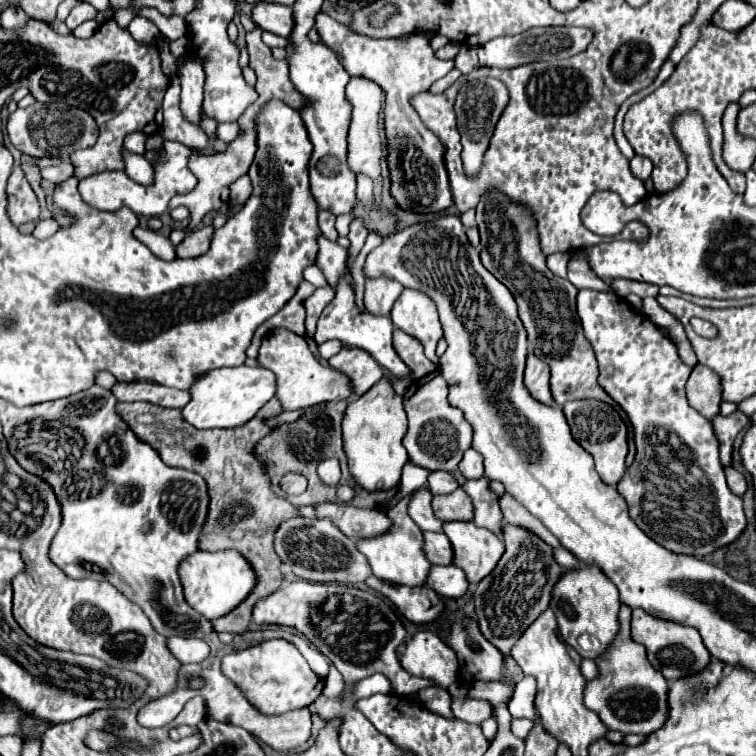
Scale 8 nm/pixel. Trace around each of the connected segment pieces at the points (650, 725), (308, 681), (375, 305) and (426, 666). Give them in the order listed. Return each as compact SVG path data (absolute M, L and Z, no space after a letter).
M621 606L619 624L621 630L603 658L597 658L599 678L587 682L585 688L585 706L593 710L609 730L619 730L623 734L653 734L667 722L669 704L667 704L667 680L659 670L655 670L641 644L633 642L629 636L631 608Z
M267 640L263 644L227 654L223 658L223 674L233 678L245 698L263 714L283 714L295 708L305 708L323 690L321 678L309 668L303 654L287 640Z
M367 278L365 284L365 308L371 314L387 316L403 292L403 286L389 278Z
M417 632L405 646L401 666L413 676L431 678L441 688L447 688L457 680L459 660L457 654L433 632Z

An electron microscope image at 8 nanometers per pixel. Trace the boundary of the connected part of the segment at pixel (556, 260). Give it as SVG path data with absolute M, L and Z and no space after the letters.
M555 252L555 254L547 256L547 264L551 266L551 270L555 270L563 278L567 276L567 262L569 262L569 256L561 254L561 252Z

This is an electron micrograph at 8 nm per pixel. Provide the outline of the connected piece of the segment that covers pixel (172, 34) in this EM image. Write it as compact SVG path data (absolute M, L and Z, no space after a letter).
M141 8L137 14L149 18L169 40L177 40L177 38L185 36L185 32L187 32L183 18L175 18L175 16L167 18L163 14L159 14L159 10L155 10L155 8Z

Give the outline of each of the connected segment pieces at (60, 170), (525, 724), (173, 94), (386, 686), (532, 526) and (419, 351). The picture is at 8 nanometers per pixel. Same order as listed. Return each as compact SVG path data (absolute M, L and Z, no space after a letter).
M59 162L59 164L53 164L53 166L43 168L43 170L41 170L41 176L43 176L45 180L49 180L49 182L59 184L59 182L71 178L73 172L75 172L75 170L73 170L73 164L71 164L71 162Z
M513 718L513 732L515 732L515 736L527 738L531 728L533 728L531 720L527 720L527 718Z
M173 78L171 86L163 98L163 126L161 126L161 134L165 140L177 140L189 148L195 148L199 152L207 150L209 144L209 136L197 128L193 122L187 122L183 118L183 112L179 110L179 80Z
M371 674L354 685L354 697L356 700L367 698L371 694L393 694L393 686L385 674Z
M505 492L505 494L499 498L499 502L501 502L501 512L503 512L503 516L505 516L505 522L515 524L515 526L523 526L523 528L531 530L533 534L537 534L541 540L545 540L545 542L551 544L553 548L559 548L559 546L561 546L561 542L559 542L539 520L535 520L535 518L525 510L525 506L519 504L511 494Z
M399 328L393 330L393 346L395 346L397 354L401 356L401 360L413 370L415 378L423 378L435 370L435 366L423 352L423 344L413 336L407 336Z

